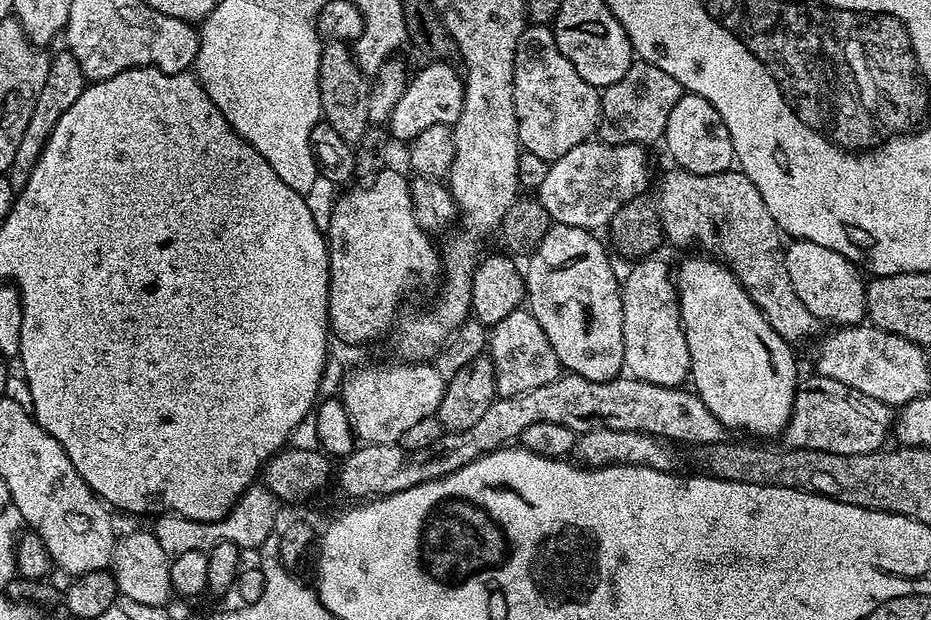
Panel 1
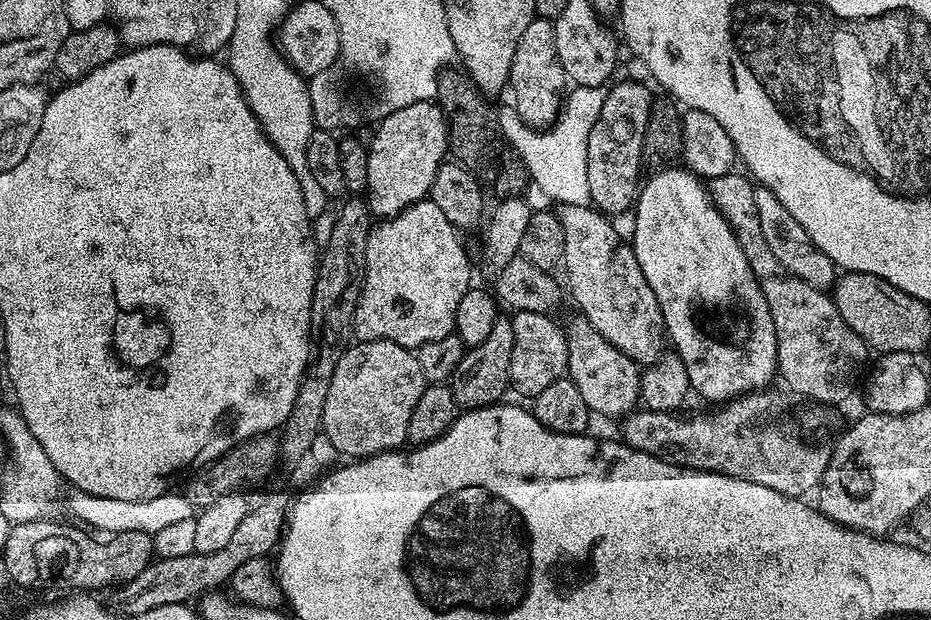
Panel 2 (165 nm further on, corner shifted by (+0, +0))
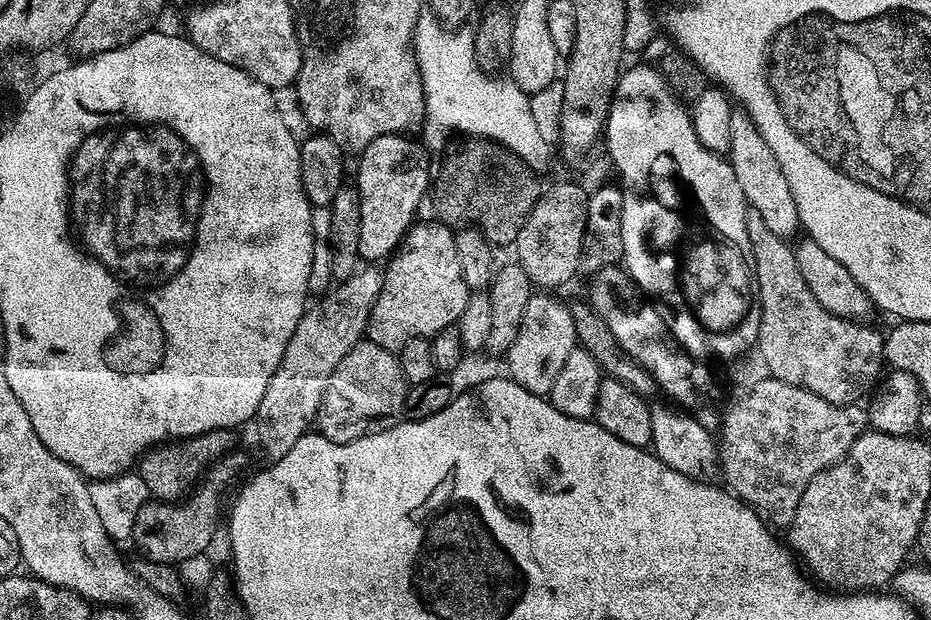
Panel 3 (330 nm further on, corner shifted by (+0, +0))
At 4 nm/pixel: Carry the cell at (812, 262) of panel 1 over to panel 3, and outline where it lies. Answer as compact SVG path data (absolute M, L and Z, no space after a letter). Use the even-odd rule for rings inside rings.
M733 110L730 114L730 150L726 159L732 165L734 178L738 178L738 186L742 186L744 201L749 208L762 214L773 234L792 238L795 232L801 231L798 206L794 206L794 194L790 194L790 182L786 182L786 174L782 174L782 166L778 166L774 150L766 146L766 138L762 138L758 126L746 111Z

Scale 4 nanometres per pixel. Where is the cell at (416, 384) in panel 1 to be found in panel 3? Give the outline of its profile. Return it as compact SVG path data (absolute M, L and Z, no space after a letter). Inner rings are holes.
M371 342L356 344L350 354L338 362L334 374L330 374L330 382L326 382L318 417L319 435L345 444L371 432L394 427L404 416L409 387L397 353L387 352L382 346Z

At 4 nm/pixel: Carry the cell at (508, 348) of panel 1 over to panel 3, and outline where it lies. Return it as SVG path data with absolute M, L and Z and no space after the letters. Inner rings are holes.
M534 294L526 304L526 312L523 315L522 324L519 327L518 336L514 339L514 344L510 346L506 353L508 360L507 375L518 386L530 390L536 396L547 397L551 393L554 382L558 378L558 370L566 366L566 358L570 358L572 351L578 347L576 339L576 323L572 317L571 307L560 300L555 300L552 294Z

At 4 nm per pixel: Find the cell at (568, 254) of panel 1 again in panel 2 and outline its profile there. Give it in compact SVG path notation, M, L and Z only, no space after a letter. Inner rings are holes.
M577 318L566 324L568 337L567 379L578 386L589 413L600 416L623 418L637 407L640 399L641 365L637 364L622 350L618 350L590 324Z

